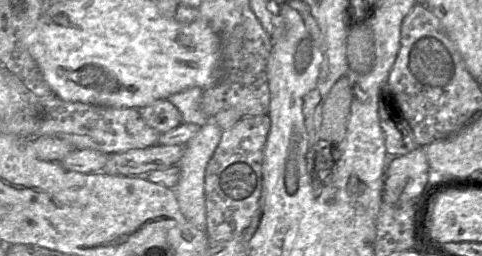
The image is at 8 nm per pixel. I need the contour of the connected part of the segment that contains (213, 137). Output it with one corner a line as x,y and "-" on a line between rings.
210,120
204,126
201,126
198,133
185,144
184,154
178,163
180,178
173,190
184,216
200,229
206,229
207,225
205,204
206,167
221,140
222,132
223,130
214,120

